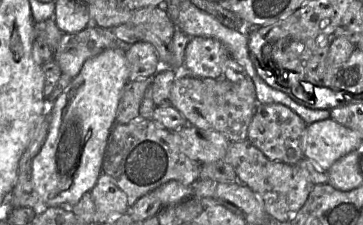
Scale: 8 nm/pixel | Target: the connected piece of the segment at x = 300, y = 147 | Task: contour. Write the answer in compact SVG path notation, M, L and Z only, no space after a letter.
M278 104L258 105L248 126L247 140L268 159L297 164L304 158L304 142L307 124L288 107Z

